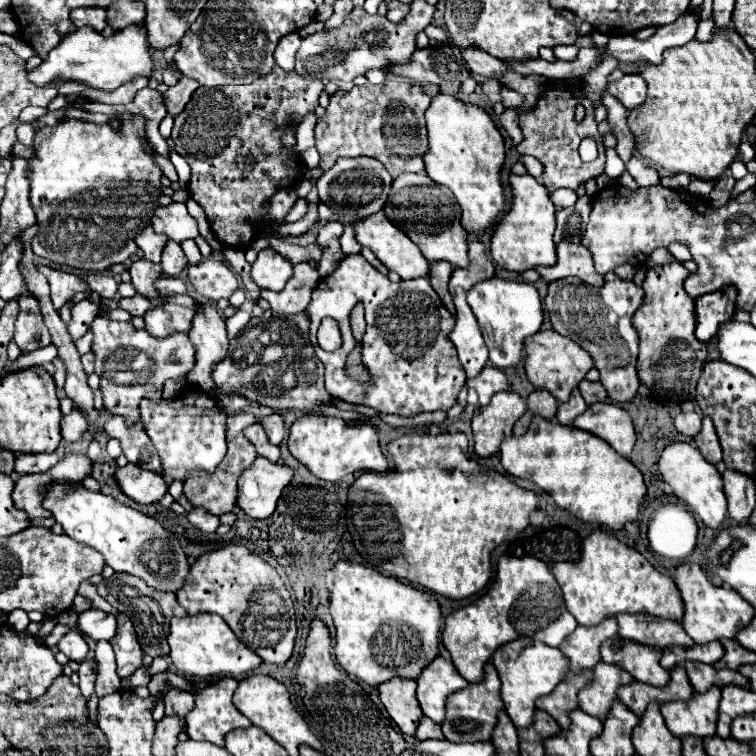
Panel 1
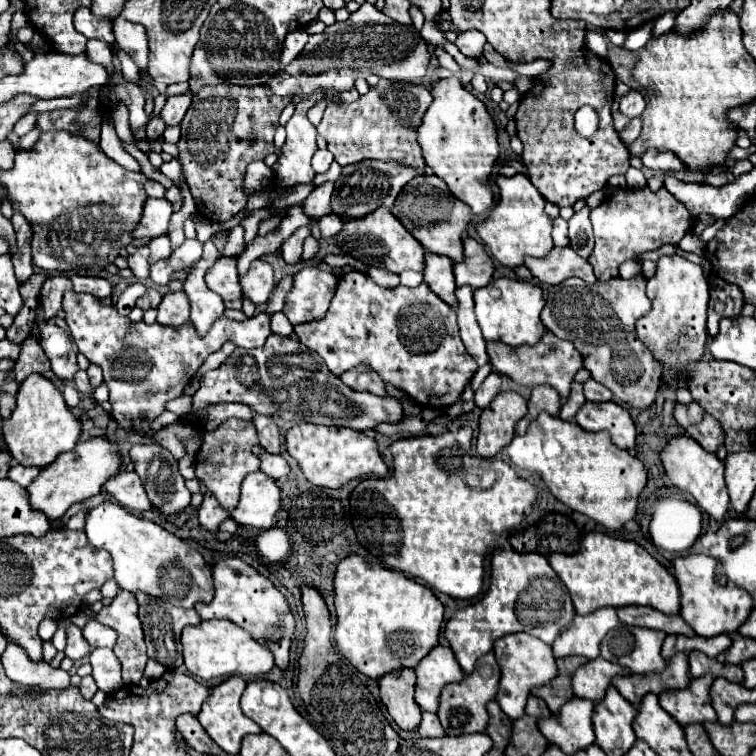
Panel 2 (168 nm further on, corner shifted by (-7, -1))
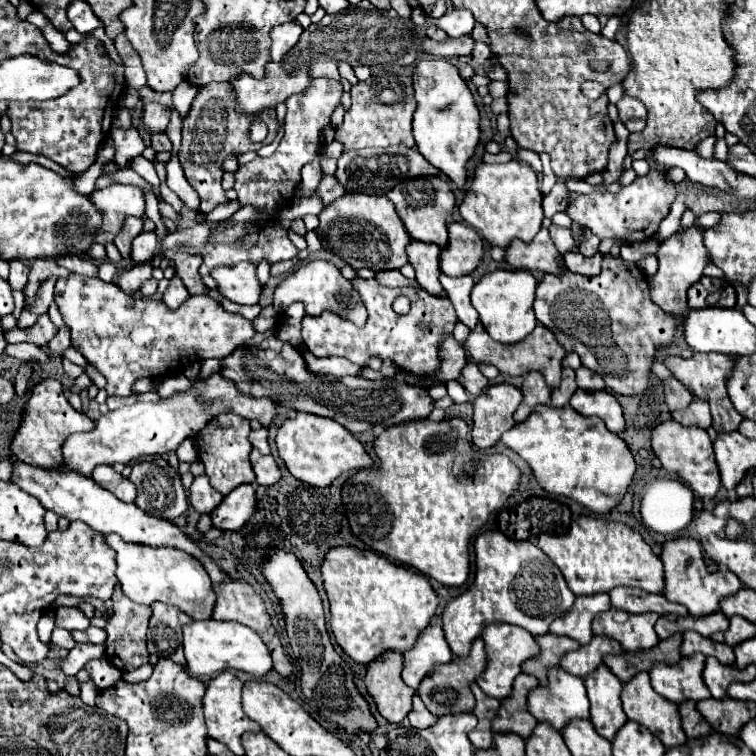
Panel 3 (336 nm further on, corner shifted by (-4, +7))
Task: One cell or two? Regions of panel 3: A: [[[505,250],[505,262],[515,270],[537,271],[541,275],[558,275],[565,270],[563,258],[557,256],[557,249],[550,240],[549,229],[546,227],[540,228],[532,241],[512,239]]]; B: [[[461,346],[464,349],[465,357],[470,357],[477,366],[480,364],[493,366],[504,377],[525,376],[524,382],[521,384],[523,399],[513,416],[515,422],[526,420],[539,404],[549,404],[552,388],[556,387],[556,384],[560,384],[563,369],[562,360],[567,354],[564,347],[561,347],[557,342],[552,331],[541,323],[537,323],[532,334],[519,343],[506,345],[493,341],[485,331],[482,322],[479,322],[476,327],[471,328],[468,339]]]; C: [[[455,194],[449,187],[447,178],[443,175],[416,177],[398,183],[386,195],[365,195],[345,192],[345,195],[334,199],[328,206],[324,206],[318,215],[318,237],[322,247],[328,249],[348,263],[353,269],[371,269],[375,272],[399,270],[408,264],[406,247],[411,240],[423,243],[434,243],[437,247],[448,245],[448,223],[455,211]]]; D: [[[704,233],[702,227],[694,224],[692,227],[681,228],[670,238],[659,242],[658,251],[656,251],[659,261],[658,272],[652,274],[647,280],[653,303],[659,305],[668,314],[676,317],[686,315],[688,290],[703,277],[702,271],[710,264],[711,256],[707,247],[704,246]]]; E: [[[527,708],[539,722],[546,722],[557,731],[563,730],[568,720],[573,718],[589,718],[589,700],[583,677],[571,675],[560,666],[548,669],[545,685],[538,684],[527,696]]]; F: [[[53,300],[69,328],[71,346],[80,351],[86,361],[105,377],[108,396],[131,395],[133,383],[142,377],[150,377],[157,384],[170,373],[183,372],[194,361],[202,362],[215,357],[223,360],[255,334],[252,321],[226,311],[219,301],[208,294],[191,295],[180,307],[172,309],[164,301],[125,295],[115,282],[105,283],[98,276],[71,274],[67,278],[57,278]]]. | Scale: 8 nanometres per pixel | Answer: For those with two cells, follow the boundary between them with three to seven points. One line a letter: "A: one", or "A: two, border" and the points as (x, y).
A: one
B: two, border (524, 375), (532, 370), (536, 370), (543, 377), (550, 390)
C: two, border (384, 196), (391, 202), (395, 213), (403, 224), (404, 230), (411, 239)
D: one
E: one
F: one

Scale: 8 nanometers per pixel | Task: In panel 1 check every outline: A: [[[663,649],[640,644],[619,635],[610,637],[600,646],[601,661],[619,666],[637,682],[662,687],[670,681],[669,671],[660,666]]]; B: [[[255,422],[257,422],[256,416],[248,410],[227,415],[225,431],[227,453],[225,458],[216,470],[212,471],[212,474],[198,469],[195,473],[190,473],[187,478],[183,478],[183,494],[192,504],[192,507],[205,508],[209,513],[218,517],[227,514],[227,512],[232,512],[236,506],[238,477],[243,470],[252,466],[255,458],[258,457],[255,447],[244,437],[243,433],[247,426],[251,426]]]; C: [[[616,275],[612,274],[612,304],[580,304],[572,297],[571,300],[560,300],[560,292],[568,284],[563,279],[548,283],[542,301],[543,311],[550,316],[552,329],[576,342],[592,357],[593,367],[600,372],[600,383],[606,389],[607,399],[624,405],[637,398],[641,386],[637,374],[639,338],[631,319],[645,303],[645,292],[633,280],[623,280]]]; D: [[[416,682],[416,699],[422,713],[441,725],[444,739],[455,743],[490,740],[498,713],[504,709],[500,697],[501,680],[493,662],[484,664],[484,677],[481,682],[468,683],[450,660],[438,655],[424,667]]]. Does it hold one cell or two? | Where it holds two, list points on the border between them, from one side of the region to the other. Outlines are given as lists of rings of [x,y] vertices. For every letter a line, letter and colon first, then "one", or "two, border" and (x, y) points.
A: one
B: one
C: one
D: two, border (468, 685), (457, 689), (446, 699), (444, 717), (441, 724)

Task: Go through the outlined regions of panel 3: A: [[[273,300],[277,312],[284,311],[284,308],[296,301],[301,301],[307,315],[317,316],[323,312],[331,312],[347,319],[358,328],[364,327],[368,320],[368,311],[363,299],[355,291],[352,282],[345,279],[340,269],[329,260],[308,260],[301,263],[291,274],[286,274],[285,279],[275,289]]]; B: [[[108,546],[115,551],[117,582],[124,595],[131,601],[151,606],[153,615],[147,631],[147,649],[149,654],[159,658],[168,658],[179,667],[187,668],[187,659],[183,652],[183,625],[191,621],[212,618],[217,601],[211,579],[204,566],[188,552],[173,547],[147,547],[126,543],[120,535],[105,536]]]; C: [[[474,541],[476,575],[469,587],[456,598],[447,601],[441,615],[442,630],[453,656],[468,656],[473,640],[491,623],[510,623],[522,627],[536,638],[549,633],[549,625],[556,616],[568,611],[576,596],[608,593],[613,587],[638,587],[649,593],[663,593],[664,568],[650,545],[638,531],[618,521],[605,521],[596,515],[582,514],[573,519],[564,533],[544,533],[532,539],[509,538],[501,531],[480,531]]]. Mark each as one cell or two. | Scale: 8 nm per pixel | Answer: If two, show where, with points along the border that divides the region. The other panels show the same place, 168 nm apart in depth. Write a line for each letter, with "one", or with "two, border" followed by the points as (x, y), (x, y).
A: one
B: two, border (151, 606), (156, 601), (164, 602), (181, 610), (192, 620)
C: two, border (532, 538), (536, 545), (559, 569), (562, 578), (575, 596)

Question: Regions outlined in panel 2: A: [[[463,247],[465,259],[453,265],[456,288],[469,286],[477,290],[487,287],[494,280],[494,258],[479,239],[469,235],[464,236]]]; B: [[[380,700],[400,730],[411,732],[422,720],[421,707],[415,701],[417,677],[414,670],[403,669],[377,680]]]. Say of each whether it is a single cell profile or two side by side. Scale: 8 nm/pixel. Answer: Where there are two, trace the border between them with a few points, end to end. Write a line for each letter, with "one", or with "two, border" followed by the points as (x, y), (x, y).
A: one
B: one

